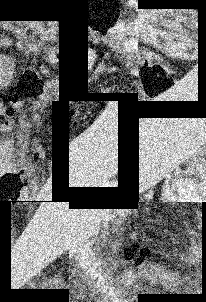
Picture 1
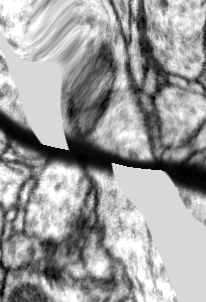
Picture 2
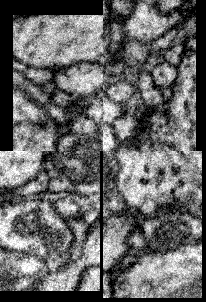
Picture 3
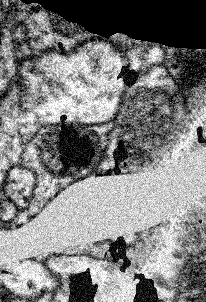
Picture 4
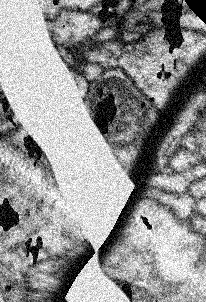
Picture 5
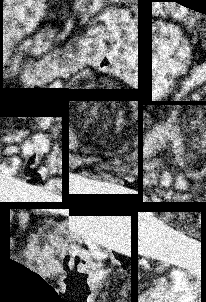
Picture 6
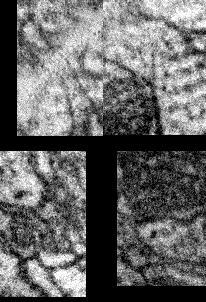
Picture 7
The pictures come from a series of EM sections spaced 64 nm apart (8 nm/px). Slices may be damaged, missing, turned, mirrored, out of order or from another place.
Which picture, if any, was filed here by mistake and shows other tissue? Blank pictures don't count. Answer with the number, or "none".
2

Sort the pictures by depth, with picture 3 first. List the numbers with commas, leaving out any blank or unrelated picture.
3, 5, 6, 1, 4, 7

